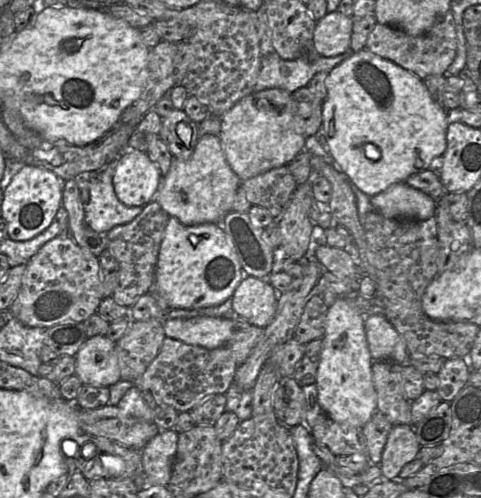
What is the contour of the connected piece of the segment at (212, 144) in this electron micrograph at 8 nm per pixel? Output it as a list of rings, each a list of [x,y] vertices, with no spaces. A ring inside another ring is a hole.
[[[206,134],[198,138],[189,159],[173,158],[168,173],[160,183],[157,202],[169,216],[176,217],[184,225],[218,223],[232,211],[241,181],[226,160],[219,136]]]

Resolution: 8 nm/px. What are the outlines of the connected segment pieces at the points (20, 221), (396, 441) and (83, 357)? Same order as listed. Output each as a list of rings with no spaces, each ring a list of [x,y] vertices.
[[[25,165],[12,178],[4,190],[1,216],[7,222],[7,233],[15,241],[29,240],[52,223],[63,205],[63,186],[66,180],[54,172],[38,166]]]
[[[406,424],[393,426],[379,464],[382,478],[384,480],[399,480],[400,471],[407,463],[417,458],[420,448],[415,425],[414,427]]]
[[[106,335],[88,338],[75,355],[75,374],[82,384],[110,387],[121,380],[116,343]]]

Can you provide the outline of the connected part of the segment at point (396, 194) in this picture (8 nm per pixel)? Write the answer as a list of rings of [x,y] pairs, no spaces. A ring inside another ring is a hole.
[[[406,182],[395,183],[370,197],[374,210],[389,219],[426,220],[435,216],[436,201]]]

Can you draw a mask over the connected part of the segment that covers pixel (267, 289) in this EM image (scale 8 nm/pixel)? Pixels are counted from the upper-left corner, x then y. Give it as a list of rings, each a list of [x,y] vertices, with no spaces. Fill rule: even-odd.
[[[244,276],[232,296],[233,314],[265,328],[275,316],[278,292],[267,279]]]

